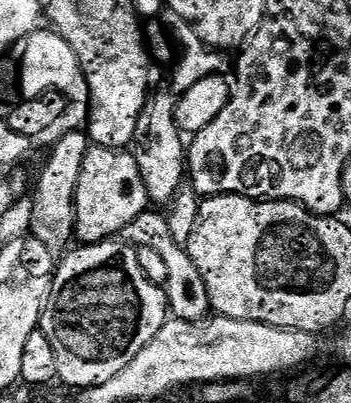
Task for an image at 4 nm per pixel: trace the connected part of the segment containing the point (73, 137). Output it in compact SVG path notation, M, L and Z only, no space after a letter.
M72 129L56 141L52 155L36 181L36 198L32 201L32 229L30 235L46 246L53 255L60 255L73 244L76 231L76 192L78 178L82 175L82 163L86 163L86 151L90 147L87 132Z

